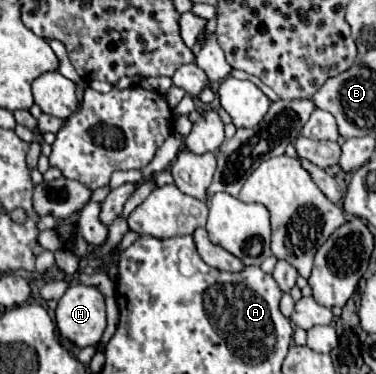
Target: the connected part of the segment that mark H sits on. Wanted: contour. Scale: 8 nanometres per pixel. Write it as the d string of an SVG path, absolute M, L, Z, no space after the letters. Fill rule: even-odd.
M71 284L55 310L59 334L79 348L93 346L101 340L107 318L103 294L85 284Z

